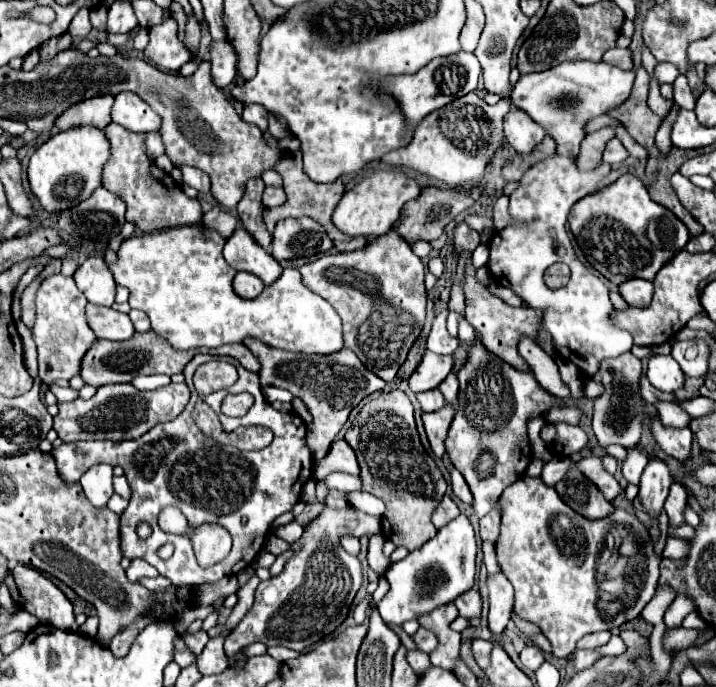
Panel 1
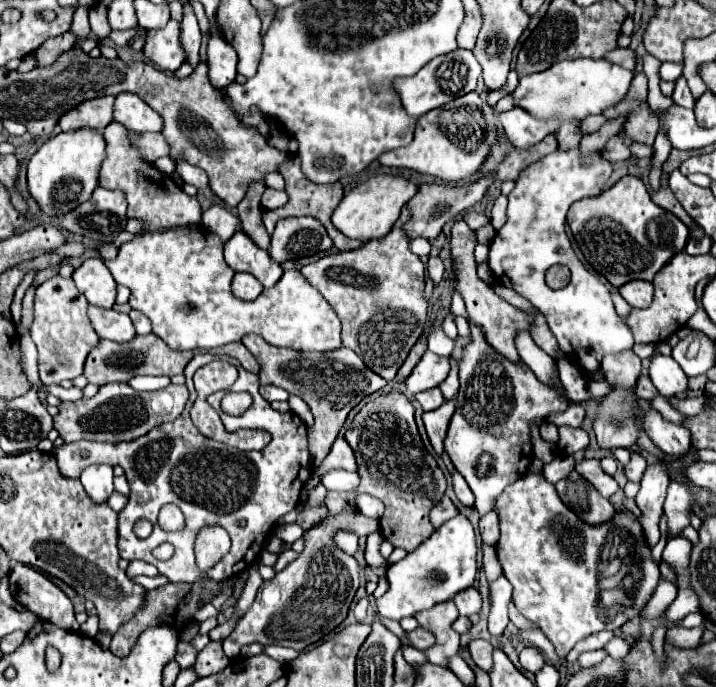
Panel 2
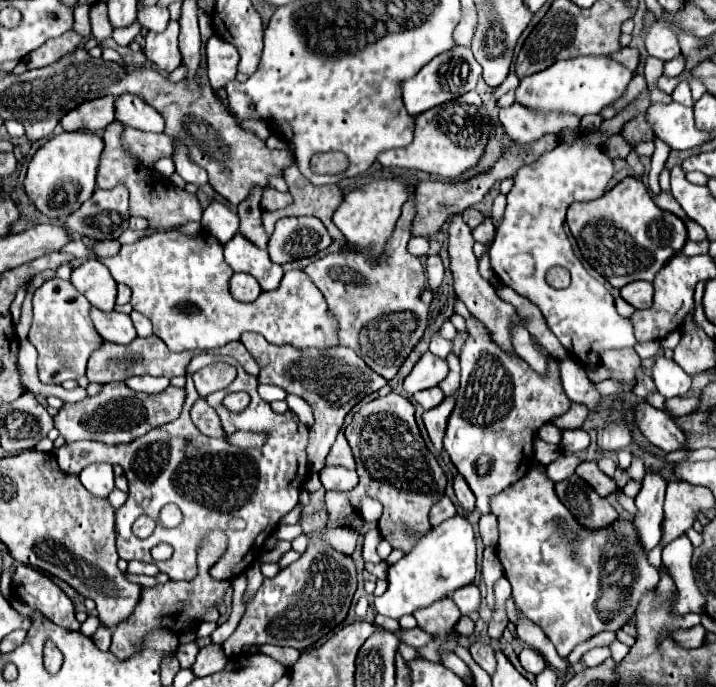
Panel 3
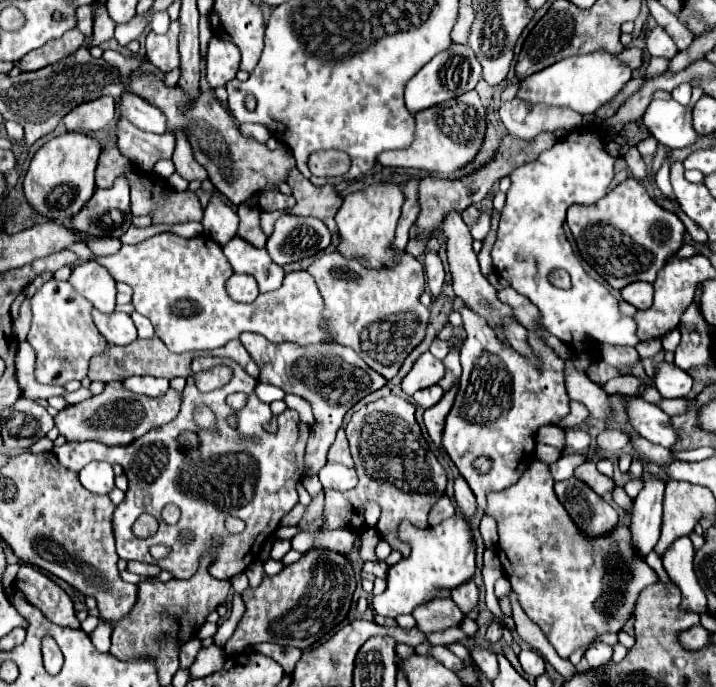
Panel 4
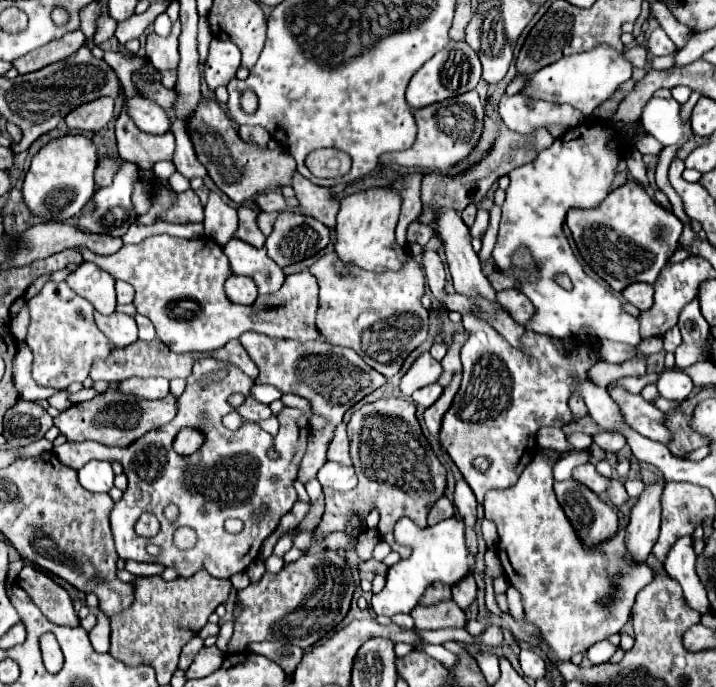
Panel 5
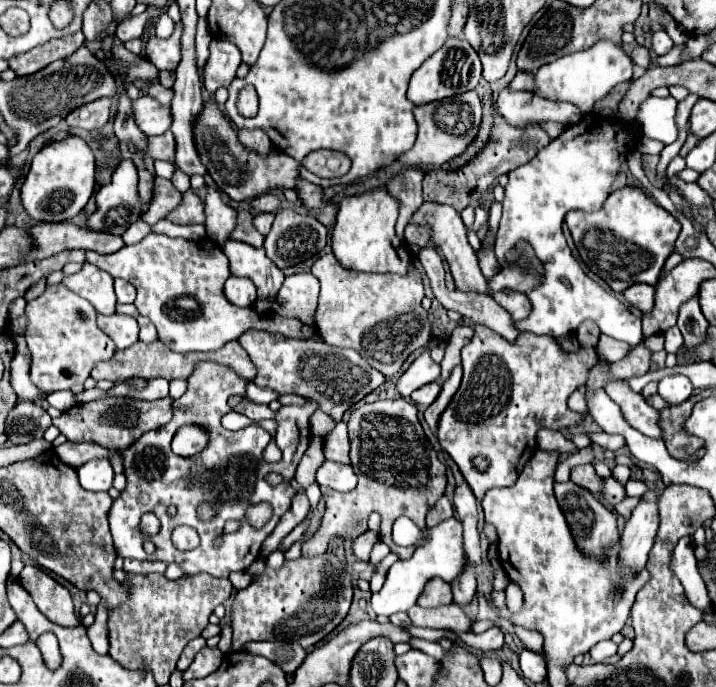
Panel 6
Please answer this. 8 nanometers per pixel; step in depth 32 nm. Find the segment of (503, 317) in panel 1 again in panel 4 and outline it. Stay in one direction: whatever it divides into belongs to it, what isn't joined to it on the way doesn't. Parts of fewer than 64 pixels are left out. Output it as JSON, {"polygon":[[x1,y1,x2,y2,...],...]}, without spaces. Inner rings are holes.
{"polygon":[[450,212,450,214,444,216,444,220,440,224,440,230,442,230,444,238,446,238,446,254,448,254,448,264,450,264,450,274,452,274,456,296,464,298,472,312,484,316,484,320,488,320,488,324,492,324,496,328,496,334,500,334,500,338,504,340,504,334,498,328,498,324,502,322,502,316,512,316,512,312,506,308,506,304,500,304,494,286,482,276,478,256,472,250,470,228,464,224,464,220,462,220,462,216,458,212]]}

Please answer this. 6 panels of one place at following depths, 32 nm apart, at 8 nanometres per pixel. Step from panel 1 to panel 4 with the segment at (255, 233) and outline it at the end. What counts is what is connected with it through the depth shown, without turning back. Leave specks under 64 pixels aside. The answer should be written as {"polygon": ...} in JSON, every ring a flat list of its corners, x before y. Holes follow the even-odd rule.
{"polygon":[[256,196,244,204,238,206,238,216,240,216,240,228,236,232,236,236,240,236,242,240,250,242,256,248,264,248,266,246,266,234,260,228,260,210,254,204,258,202]]}

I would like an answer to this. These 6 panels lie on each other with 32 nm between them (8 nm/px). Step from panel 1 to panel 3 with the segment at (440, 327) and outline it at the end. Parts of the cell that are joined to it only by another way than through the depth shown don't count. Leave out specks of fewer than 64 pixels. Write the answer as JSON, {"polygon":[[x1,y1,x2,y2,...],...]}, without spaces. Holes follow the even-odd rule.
{"polygon":[[434,334,432,342,430,342,430,352,438,358,446,358,452,352,452,342,440,338,440,334]]}

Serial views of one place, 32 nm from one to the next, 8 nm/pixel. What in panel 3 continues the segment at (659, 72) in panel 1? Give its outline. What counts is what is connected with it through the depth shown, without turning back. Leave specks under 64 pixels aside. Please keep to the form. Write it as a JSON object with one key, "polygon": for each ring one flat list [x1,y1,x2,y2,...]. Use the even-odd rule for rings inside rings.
{"polygon":[[680,54,678,58,666,62,666,66,664,66,664,76,678,76,684,68,686,68,686,58,684,58,684,54]]}

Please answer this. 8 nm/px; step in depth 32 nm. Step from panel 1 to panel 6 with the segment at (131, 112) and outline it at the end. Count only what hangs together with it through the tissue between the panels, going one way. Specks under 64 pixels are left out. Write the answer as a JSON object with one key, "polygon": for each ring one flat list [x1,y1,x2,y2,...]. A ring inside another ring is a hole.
{"polygon":[[140,96,134,102,134,116,138,128,146,136,164,134,172,126,172,112,168,106,162,106,152,96]]}

